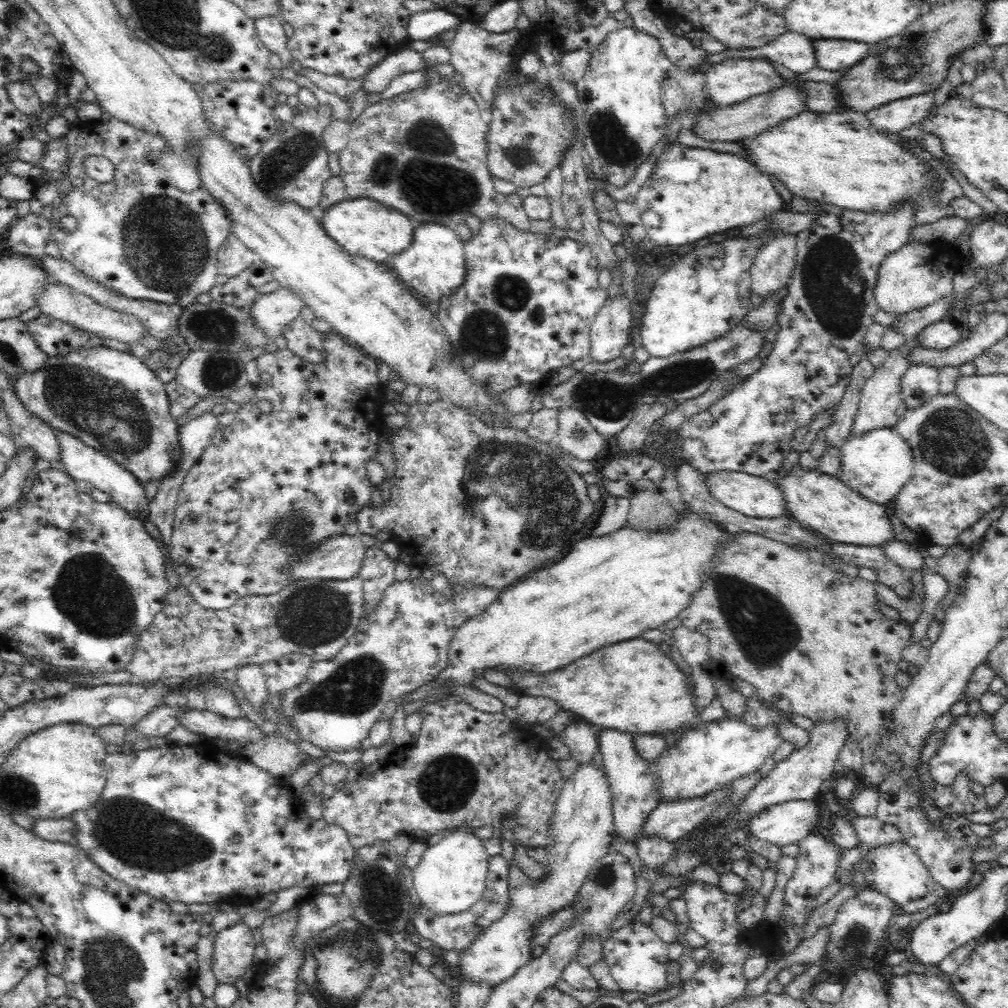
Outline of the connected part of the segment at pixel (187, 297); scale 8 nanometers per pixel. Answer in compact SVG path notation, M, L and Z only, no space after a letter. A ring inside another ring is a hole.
M112 116L94 123L77 118L76 123L79 124L76 152L64 170L72 189L49 218L52 240L63 258L84 271L90 279L100 281L126 297L180 306L194 302L198 294L207 292L216 283L218 251L226 238L233 234L226 207L202 185L198 170L202 145L190 141L191 145L172 147L166 138ZM92 154L104 156L112 162L115 168L112 182L98 183L86 175L82 163ZM66 214L77 218L77 229L73 233L63 233L58 228L59 218Z

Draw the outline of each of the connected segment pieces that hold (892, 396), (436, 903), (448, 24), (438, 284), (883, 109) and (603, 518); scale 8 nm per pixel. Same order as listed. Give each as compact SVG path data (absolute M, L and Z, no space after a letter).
M916 335L896 348L887 351L886 360L878 368L875 368L871 377L863 384L858 413L855 416L855 424L851 431L852 434L864 434L868 430L876 429L893 429L900 418L903 418L908 407L903 402L900 384L906 370L911 365L908 356L914 348L924 347L920 335Z
M463 831L449 833L440 841L429 847L420 855L418 864L412 870L412 888L420 899L420 905L424 909L436 914L436 916L458 915L469 910L481 900L488 872L488 856L484 854L481 840Z
M442 8L411 13L408 19L408 28L406 30L412 41L428 40L432 36L441 35L442 32L452 30L461 22L458 15Z
M418 223L412 231L412 240L406 249L392 255L387 262L401 281L430 301L450 294L464 282L463 241L455 230L440 223Z
M934 91L894 100L867 112L866 118L880 131L898 134L919 123L935 105Z
M607 497L602 504L600 514L596 517L596 522L593 522L586 536L602 537L620 530L621 526L627 522L629 506L628 498Z

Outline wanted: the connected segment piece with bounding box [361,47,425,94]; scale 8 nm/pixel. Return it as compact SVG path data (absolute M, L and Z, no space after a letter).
M404 47L396 54L390 54L384 58L367 72L363 76L361 90L366 94L382 92L394 78L423 70L424 67L423 54L418 50Z

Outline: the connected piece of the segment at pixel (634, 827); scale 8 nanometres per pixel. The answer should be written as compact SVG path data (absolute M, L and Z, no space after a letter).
M600 729L601 747L604 771L608 775L608 783L612 789L613 836L618 836L634 845L643 836L644 824L648 816L662 801L662 785L656 777L656 763L646 760L638 754L634 747L633 734L614 729Z

